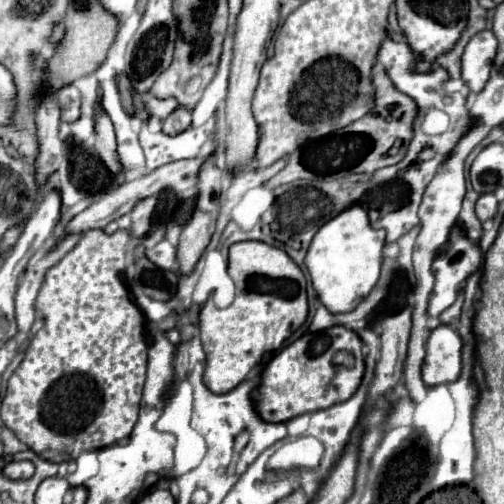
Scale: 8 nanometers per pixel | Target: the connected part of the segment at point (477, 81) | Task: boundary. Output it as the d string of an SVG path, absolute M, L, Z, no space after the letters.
M488 29L476 33L464 47L462 79L468 83L470 91L478 93L486 85L496 49L498 49L498 41L494 33Z

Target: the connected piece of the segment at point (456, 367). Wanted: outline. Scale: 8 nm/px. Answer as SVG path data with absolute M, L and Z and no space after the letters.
M450 325L436 327L426 341L422 379L428 387L452 383L462 371L462 337Z

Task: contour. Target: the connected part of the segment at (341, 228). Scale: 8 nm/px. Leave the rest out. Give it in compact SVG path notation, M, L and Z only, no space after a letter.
M360 205L350 207L318 229L306 255L306 267L322 305L330 313L350 313L362 299L370 295L380 277L384 237L386 231L374 229L368 213Z

